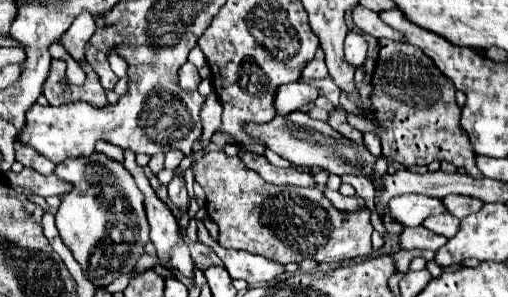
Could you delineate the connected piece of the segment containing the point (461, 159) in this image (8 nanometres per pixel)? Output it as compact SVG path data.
M378 40L380 52L376 60L376 68L372 74L372 94L370 108L364 116L360 112L348 114L348 124L360 132L374 132L380 136L382 154L392 162L402 166L428 166L432 160L448 160L454 166L464 166L468 176L482 178L482 172L476 168L476 152L472 152L472 144L464 128L460 126L460 108L454 100L454 84L438 70L438 66L416 46L394 42L394 40Z

